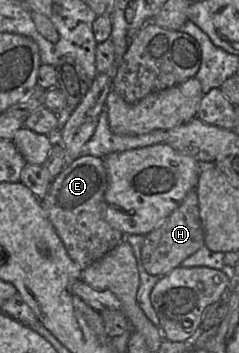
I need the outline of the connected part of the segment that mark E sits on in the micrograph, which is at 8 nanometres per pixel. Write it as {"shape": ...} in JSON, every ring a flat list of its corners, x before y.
{"shape":[[81,155,68,161,53,180,46,196,40,200,68,255,82,270,104,257,126,235,112,227,104,217,107,186,104,160,92,155]]}

